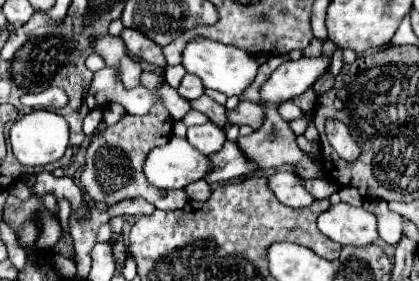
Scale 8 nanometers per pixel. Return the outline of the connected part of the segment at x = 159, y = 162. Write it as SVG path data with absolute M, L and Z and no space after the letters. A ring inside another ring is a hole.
M172 138L165 144L165 146L159 146L159 148L153 148L149 154L147 154L147 160L143 164L143 172L145 172L145 178L149 184L153 184L155 188L159 190L169 190L169 188L183 188L195 180L201 180L205 176L205 172L209 170L209 162L207 162L207 156L197 152L193 146L189 146L186 138Z

